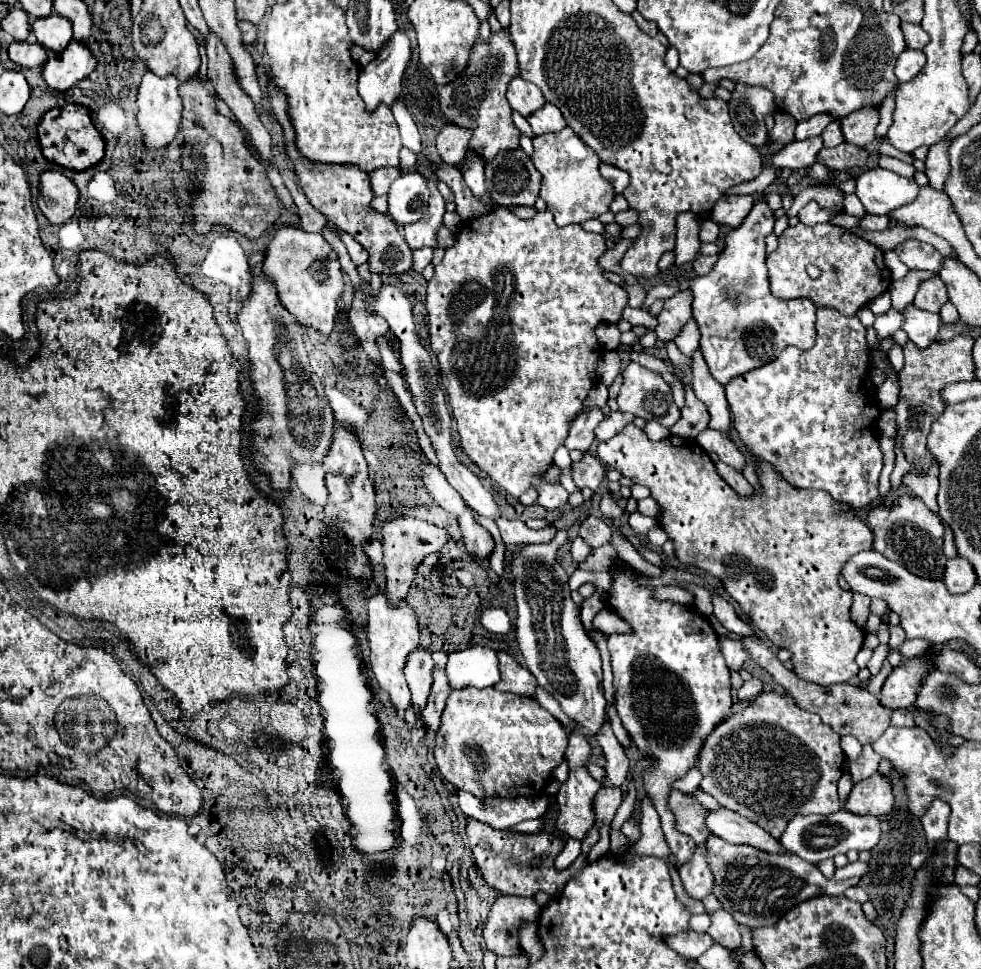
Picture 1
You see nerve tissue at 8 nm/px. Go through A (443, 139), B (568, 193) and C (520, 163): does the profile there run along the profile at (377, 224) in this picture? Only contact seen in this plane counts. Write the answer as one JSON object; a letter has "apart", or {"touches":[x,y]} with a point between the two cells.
{"A":"apart","B":"apart","C":"apart"}

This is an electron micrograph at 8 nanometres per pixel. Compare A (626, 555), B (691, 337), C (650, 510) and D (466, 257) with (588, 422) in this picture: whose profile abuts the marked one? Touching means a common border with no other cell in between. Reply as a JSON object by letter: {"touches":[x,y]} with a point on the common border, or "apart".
{"A":"apart","B":"apart","C":"apart","D":{"touches":[570,426]}}

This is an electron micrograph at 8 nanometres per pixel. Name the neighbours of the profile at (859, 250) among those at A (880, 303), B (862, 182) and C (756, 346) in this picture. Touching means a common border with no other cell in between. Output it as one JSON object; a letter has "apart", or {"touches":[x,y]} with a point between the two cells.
{"A":{"touches":[877,296]},"B":"apart","C":{"touches":[781,298]}}

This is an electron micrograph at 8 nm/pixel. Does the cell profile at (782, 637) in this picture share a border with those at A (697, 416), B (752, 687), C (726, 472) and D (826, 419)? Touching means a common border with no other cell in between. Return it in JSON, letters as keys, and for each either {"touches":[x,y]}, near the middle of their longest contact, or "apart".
{"A":{"touches":[683,437]},"B":"apart","C":{"touches":[730,485]},"D":{"touches":[802,487]}}

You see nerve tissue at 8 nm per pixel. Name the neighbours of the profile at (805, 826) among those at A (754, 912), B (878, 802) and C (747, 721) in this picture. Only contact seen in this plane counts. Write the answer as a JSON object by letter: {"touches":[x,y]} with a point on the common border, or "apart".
{"A":{"touches":[801,858]},"B":{"touches":[860,814]},"C":{"touches":[806,815]}}

